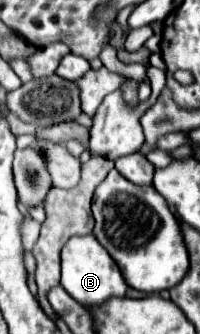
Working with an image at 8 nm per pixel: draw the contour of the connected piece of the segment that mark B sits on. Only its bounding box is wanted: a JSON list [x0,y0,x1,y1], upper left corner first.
[62,234,128,308]

